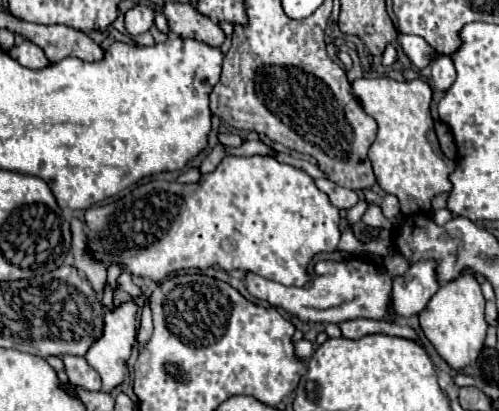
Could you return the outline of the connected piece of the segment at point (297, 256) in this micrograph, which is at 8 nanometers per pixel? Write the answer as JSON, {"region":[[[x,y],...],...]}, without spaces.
{"region":[[[228,155],[226,159],[222,159],[222,163],[216,167],[214,173],[210,175],[202,175],[198,183],[192,185],[182,185],[182,183],[170,183],[170,181],[148,181],[136,189],[132,189],[126,197],[108,203],[108,205],[100,205],[100,207],[90,207],[86,209],[86,247],[92,253],[92,257],[102,263],[104,267],[110,265],[122,265],[130,275],[134,277],[148,277],[156,283],[162,283],[164,277],[172,275],[174,271],[182,271],[182,269],[208,269],[208,267],[222,267],[224,271],[232,271],[232,269],[242,269],[242,271],[252,271],[264,279],[270,281],[278,281],[282,285],[304,285],[310,277],[308,277],[308,267],[314,261],[314,257],[318,253],[332,253],[338,247],[340,241],[340,211],[330,203],[328,195],[322,193],[316,185],[314,179],[306,173],[300,171],[292,165],[286,163],[278,163],[274,157],[262,157],[262,155],[254,155],[254,157],[232,157]]]}

